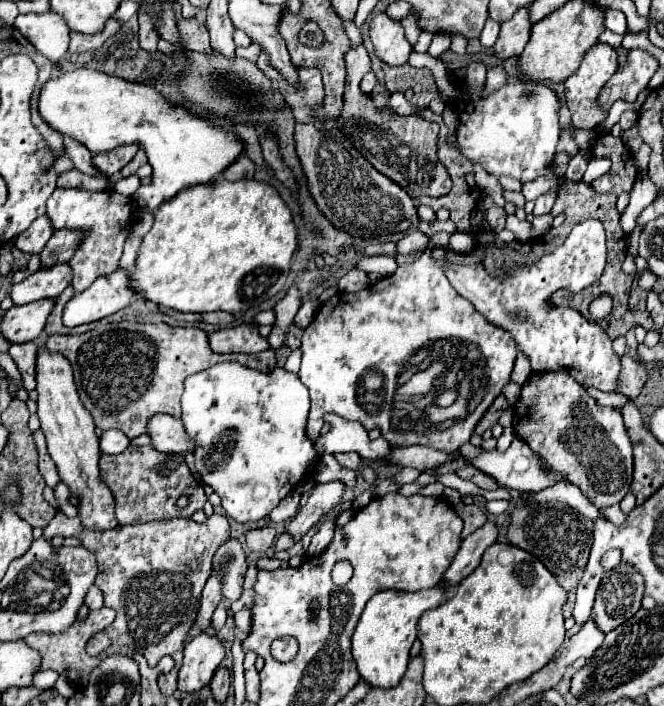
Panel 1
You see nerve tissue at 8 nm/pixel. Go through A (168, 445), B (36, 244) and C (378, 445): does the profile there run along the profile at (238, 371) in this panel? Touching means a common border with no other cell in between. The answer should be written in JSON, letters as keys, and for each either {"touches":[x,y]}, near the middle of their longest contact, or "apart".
{"A":{"touches":[187,434]},"B":"apart","C":{"touches":[316,450]}}

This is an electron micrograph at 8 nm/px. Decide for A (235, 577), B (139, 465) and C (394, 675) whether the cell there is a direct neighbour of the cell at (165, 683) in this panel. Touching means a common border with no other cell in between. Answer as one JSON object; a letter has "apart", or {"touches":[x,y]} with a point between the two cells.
{"A":{"touches":[216,551]},"B":{"touches":[154,520]},"C":"apart"}

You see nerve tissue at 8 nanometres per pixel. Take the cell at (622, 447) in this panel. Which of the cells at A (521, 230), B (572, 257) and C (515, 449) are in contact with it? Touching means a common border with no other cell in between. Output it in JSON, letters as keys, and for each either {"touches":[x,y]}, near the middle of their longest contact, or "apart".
{"A":"apart","B":{"touches":[561,370]},"C":{"touches":[540,456]}}

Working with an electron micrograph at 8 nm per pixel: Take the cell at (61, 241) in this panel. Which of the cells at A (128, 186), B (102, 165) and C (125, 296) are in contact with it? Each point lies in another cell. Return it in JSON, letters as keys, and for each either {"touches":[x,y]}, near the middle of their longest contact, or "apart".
{"A":"apart","B":"apart","C":"apart"}

